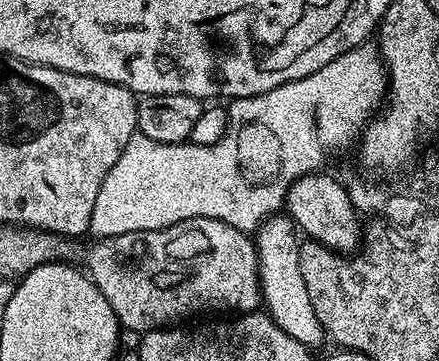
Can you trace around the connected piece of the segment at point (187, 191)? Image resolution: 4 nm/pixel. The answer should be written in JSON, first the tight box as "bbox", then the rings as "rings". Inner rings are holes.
{"bbox":[90,43,389,239],"rings":[[[364,43],[337,55],[333,63],[325,63],[321,71],[313,71],[313,75],[305,79],[273,87],[261,95],[234,98],[226,106],[227,134],[209,147],[190,143],[166,145],[137,131],[129,143],[125,143],[121,159],[113,163],[109,175],[105,175],[101,183],[101,191],[97,191],[90,236],[98,239],[133,231],[164,229],[173,223],[198,217],[217,219],[245,234],[254,234],[267,218],[276,216],[284,208],[289,187],[297,179],[306,173],[322,170],[339,145],[345,144],[347,137],[354,138],[360,132],[384,104],[388,92],[389,74],[379,50],[374,44]]]}

